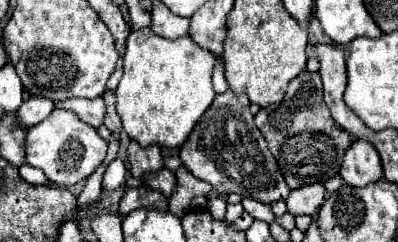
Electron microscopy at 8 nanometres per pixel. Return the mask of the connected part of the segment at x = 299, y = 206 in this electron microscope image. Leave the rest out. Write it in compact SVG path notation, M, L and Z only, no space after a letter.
M313 183L313 185L305 185L301 189L293 189L289 193L289 199L285 199L287 203L287 211L291 215L313 215L325 201L325 187L323 183Z

